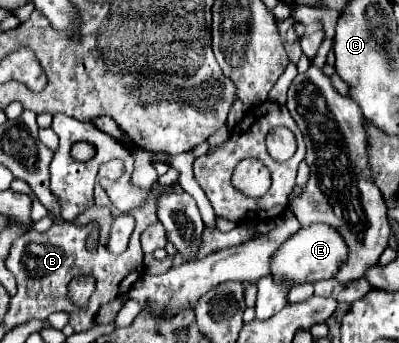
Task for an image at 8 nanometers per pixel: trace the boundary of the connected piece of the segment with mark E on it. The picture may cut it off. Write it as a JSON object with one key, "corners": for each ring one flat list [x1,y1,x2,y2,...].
{"corners":[[313,224,309,228,301,228,295,232,273,256,271,260,271,276,275,280,283,280,287,284,301,284,301,282,317,282,327,280,331,276,337,276,337,270,347,258,349,248,345,246,345,240,341,240,341,234,333,230,329,224]]}

